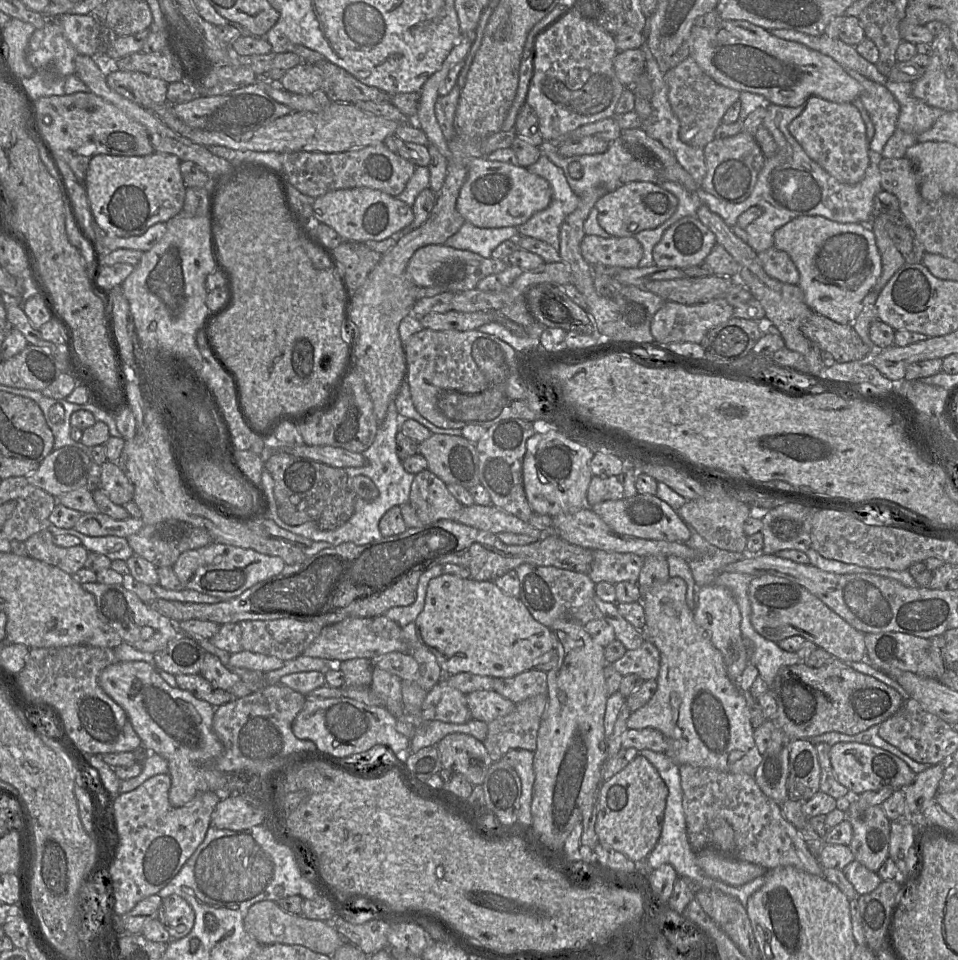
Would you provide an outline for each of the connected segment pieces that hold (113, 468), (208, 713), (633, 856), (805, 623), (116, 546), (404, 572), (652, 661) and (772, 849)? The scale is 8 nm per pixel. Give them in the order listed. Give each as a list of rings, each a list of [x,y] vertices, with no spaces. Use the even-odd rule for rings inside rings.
[[[108,460],[101,465],[101,489],[117,505],[133,500],[133,484],[117,464]]]
[[[144,661],[111,664],[102,670],[98,683],[126,712],[142,745],[167,761],[171,778],[168,799],[172,807],[182,807],[197,793],[207,791],[215,792],[219,799],[231,796],[229,792],[222,792],[226,774],[214,768],[214,760],[223,752],[212,726],[215,707],[186,690],[173,688],[153,665]]]
[[[642,755],[603,783],[595,822],[599,843],[618,851],[633,862],[643,862],[656,846],[662,831],[668,788],[655,767]]]
[[[770,574],[754,577],[748,587],[751,624],[764,638],[779,641],[799,635],[843,662],[866,660],[865,634],[847,623],[805,587]]]
[[[52,524],[48,527],[48,530],[53,535],[69,534],[76,536],[81,540],[81,545],[84,546],[89,552],[103,554],[111,561],[126,561],[134,554],[126,538],[117,536],[91,537],[76,531],[74,528],[58,528]]]
[[[439,520],[403,533],[356,545],[345,542],[324,548],[308,557],[298,571],[273,576],[256,583],[241,595],[218,603],[189,603],[158,598],[148,604],[174,623],[198,619],[219,625],[245,620],[290,618],[330,625],[347,618],[384,615],[393,607],[415,602],[420,576],[436,565],[452,563],[465,568],[470,578],[494,581],[521,564],[554,566],[588,574],[593,561],[592,550],[571,544],[559,536],[544,535],[528,545],[508,545],[496,535],[454,520]]]
[[[645,639],[639,648],[626,650],[612,666],[622,676],[636,674],[644,681],[656,680],[660,669],[660,652],[652,642]]]
[[[688,764],[680,765],[679,773],[688,840],[695,852],[713,849],[767,870],[792,866],[823,876],[818,857],[810,853],[798,830],[783,816],[780,805],[762,792],[754,776]]]

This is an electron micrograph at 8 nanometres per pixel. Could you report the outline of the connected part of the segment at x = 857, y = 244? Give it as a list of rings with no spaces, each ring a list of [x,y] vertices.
[[[800,216],[792,219],[782,227],[778,228],[773,236],[773,246],[781,251],[786,252],[799,272],[798,286],[804,294],[806,305],[814,312],[823,315],[840,324],[851,324],[857,318],[861,311],[862,303],[866,295],[874,288],[879,277],[882,274],[882,259],[876,243],[876,237],[870,225],[861,223],[838,223],[831,221],[823,216]]]

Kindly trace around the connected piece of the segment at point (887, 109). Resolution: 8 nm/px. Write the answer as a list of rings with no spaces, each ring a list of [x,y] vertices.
[[[846,70],[863,87],[859,98],[875,127],[870,149],[882,154],[885,144],[897,128],[900,105],[885,85],[874,82],[856,71]]]

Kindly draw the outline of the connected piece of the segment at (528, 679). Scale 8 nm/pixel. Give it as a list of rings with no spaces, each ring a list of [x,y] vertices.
[[[530,669],[509,678],[494,678],[493,690],[515,704],[535,695],[547,695],[547,673]]]

